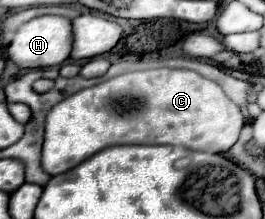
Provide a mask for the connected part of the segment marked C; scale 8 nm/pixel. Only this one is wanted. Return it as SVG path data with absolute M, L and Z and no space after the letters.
M147 69L131 71L109 81L103 81L95 87L81 89L79 93L57 103L45 121L45 143L41 167L49 175L65 173L77 167L81 161L89 159L93 153L113 145L131 145L131 143L149 143L149 145L181 145L193 151L207 153L227 153L239 139L243 127L241 109L223 93L223 89L203 75L189 69Z

